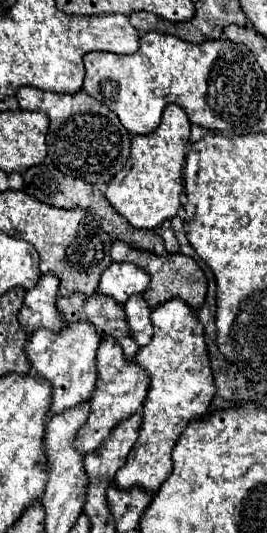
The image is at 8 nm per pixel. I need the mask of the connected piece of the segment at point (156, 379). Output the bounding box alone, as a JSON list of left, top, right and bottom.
[115,298,215,492]

